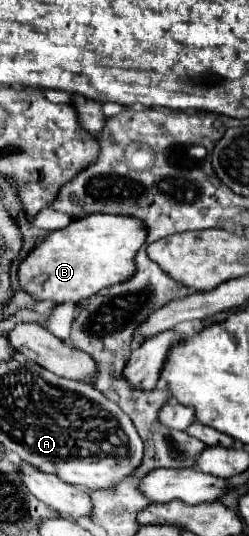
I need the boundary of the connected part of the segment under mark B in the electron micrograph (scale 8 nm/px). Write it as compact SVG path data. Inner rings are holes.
M95 213L81 217L65 229L51 231L19 267L19 285L37 301L81 303L137 271L135 255L147 239L147 227L129 215Z

